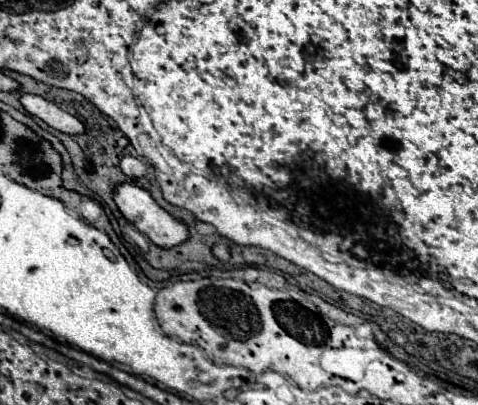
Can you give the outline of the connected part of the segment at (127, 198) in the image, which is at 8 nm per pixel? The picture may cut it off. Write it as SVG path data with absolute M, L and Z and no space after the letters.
M117 185L115 203L123 217L161 249L177 247L189 239L189 227L159 207L151 193L137 185Z

